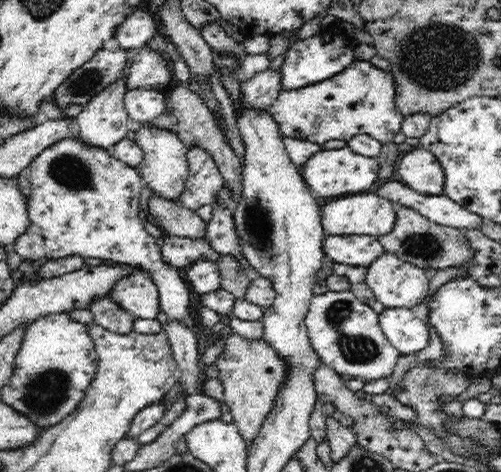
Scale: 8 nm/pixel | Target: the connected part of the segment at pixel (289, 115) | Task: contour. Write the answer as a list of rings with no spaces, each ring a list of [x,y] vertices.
[[[368,56],[356,59],[338,74],[296,90],[281,89],[268,109],[284,137],[323,144],[328,140],[349,141],[356,135],[370,135],[386,144],[401,131],[404,115],[394,104],[396,93],[390,71],[376,67]]]

